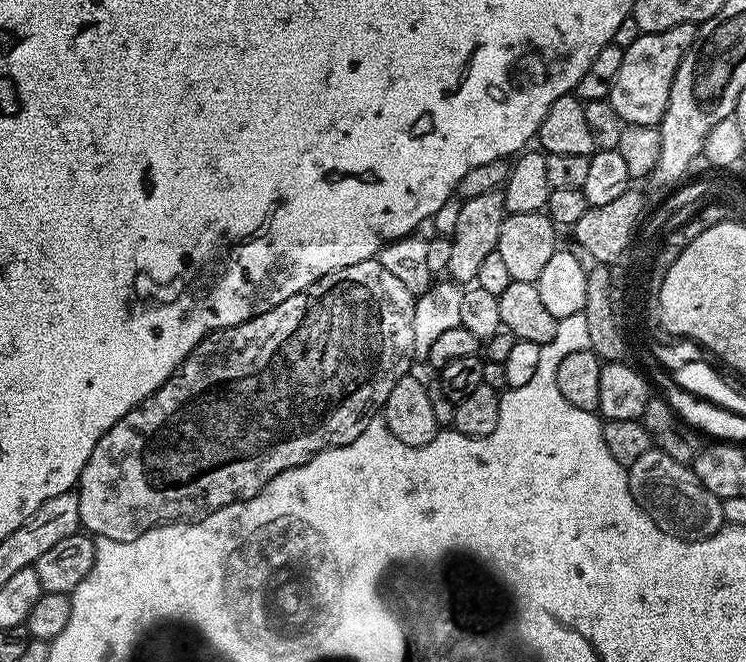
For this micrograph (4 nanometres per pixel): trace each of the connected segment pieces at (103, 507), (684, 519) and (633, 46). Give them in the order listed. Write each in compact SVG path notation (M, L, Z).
M379 259L363 260L362 262L354 262L354 266L342 266L342 270L334 270L330 274L326 274L322 278L318 278L318 282L314 282L306 290L302 290L298 294L294 294L290 298L286 298L286 302L282 302L278 306L274 306L269 312L258 314L254 318L250 318L246 322L242 322L233 328L220 328L217 332L209 332L204 337L203 342L192 351L184 361L180 363L180 367L176 369L173 376L165 382L157 392L150 394L147 400L143 400L139 406L132 408L124 415L114 426L110 426L110 430L106 430L106 434L102 434L102 438L98 442L98 446L94 446L94 454L90 454L90 458L86 462L86 466L82 470L78 481L78 514L80 515L80 526L85 533L91 534L96 538L113 540L114 542L130 542L134 538L138 538L146 530L156 528L160 524L169 522L195 522L204 516L209 516L214 510L218 510L222 506L230 506L239 500L249 500L254 498L254 494L258 494L266 487L270 481L278 474L282 474L291 468L297 468L305 464L311 456L315 456L318 452L323 452L325 448L337 448L343 444L354 442L354 438L358 438L358 434L362 434L362 430L366 430L368 423L383 409L386 398L390 398L390 390L394 390L394 386L403 376L409 375L413 371L412 360L417 359L416 354L416 335L414 334L414 310L416 309L416 297L412 295L410 290L406 290L406 286L402 286L402 282L398 278L394 278L394 274L390 274L390 270L386 270L386 266L382 266Z
M655 446L628 468L628 485L641 510L671 536L680 536L683 540L710 538L726 523L721 500L702 486L691 467L674 462L670 454Z
M683 24L670 26L670 30L661 32L645 32L624 49L622 67L618 70L618 78L614 78L614 86L607 100L614 106L614 110L618 110L625 124L651 128L659 125L666 114L666 106L670 102L674 74L678 74L678 66L695 42L697 31L697 25Z

